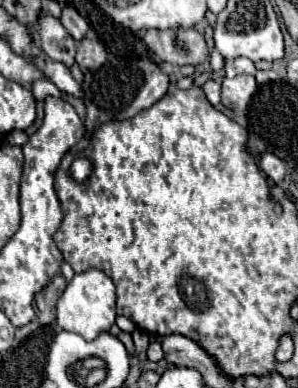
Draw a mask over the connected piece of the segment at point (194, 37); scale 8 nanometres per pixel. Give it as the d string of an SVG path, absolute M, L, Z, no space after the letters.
M149 29L143 35L147 47L171 65L199 65L207 59L209 49L195 29L187 31L157 31Z

